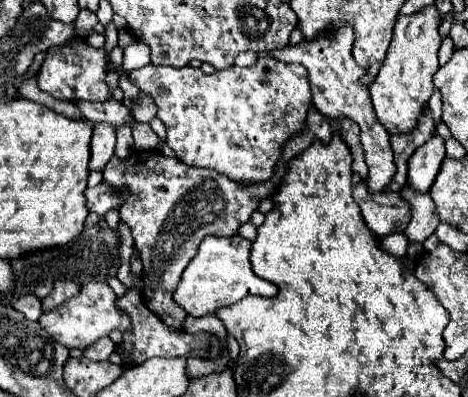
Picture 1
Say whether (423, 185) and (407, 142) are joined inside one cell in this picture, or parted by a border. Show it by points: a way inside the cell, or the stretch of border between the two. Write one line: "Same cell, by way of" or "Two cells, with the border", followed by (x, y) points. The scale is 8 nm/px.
Two cells, with the border (408, 184), (409, 159), (413, 156), (415, 149), (423, 145), (425, 141), (428, 141), (432, 137), (433, 133)

